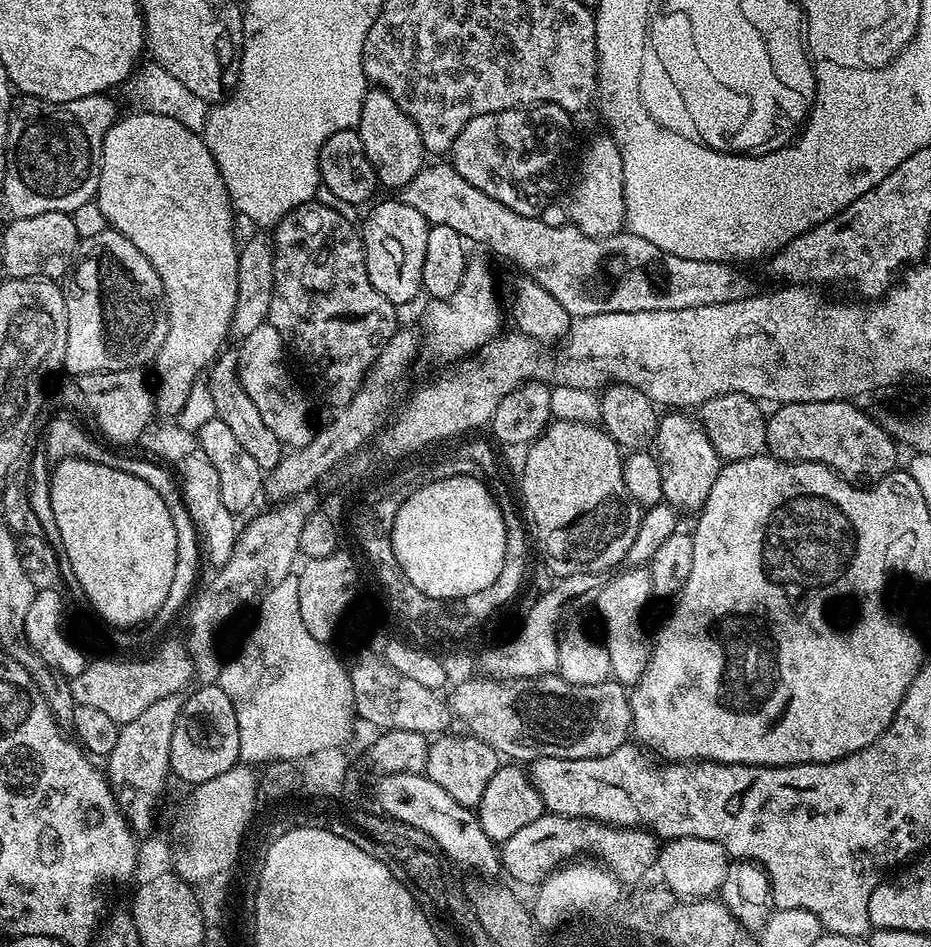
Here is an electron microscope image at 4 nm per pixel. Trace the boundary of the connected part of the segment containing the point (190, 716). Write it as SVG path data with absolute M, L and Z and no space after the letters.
M219 683L197 687L197 692L180 705L180 713L174 726L174 738L170 738L171 775L185 780L188 786L210 782L218 774L237 767L240 760L238 718L234 714L232 699L221 690Z

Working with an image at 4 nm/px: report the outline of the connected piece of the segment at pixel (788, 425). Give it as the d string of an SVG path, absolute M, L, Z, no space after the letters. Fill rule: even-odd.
M851 399L827 400L826 402L794 402L779 405L776 413L767 417L766 448L777 460L797 464L821 464L831 468L837 476L849 484L871 486L883 476L888 476L897 467L897 441L886 431L883 423L871 420L860 408L855 408Z

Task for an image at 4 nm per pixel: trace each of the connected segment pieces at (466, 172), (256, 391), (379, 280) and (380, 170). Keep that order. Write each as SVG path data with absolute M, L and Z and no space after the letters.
M537 104L531 110L511 108L505 112L482 114L458 134L452 144L450 163L470 186L478 186L482 194L490 194L490 198L502 202L502 206L510 206L514 214L539 217L541 210L557 199L556 191L564 180L568 155L572 152L572 120L573 113L562 110L557 104Z
M265 322L254 330L254 334L243 337L241 348L238 348L238 375L246 394L250 394L250 402L258 406L258 414L262 414L262 422L274 430L281 445L289 449L301 448L310 442L314 435L312 416L308 413L308 400L292 388L292 380L284 369L286 349L284 339L274 330L274 326Z
M399 198L375 204L371 205L372 213L364 220L364 228L362 224L366 274L370 274L370 282L382 298L403 306L416 295L421 295L424 286L422 266L426 262L426 238L430 225L414 206L406 206Z
M373 87L365 92L358 131L362 146L366 146L366 158L370 158L376 171L376 179L383 187L385 184L393 190L404 188L406 182L410 182L410 178L414 178L414 174L425 167L426 153L418 134L418 126L414 126L412 119L384 89Z

